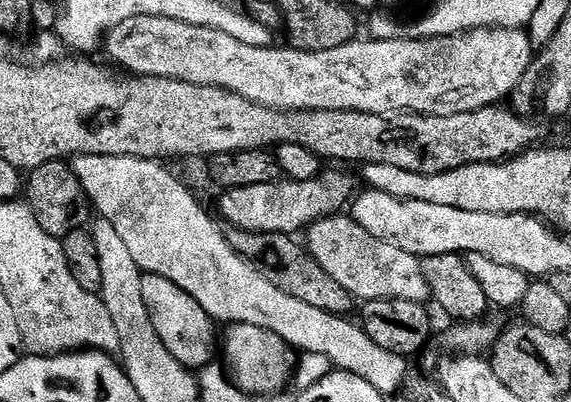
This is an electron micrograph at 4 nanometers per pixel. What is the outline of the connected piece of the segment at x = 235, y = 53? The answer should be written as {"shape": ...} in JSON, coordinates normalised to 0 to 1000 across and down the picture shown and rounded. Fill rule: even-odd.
{"shape":[[[235,40],[235,50],[214,50],[214,60],[207,60],[198,75],[191,75],[179,97],[179,124],[191,134],[207,162],[212,164],[212,177],[222,179],[231,189],[243,189],[247,194],[296,194],[298,199],[319,199],[326,209],[347,209],[361,219],[389,219],[396,229],[410,229],[417,239],[424,239],[431,249],[438,249],[454,264],[464,264],[475,274],[618,274],[620,279],[641,279],[643,284],[758,284],[760,289],[788,289],[802,279],[823,279],[837,269],[851,269],[853,264],[867,264],[881,256],[884,246],[895,239],[904,226],[904,211],[914,199],[914,189],[921,189],[921,169],[928,169],[932,147],[935,142],[935,122],[930,114],[930,102],[925,97],[923,82],[918,75],[825,75],[814,85],[797,85],[795,90],[774,90],[772,95],[725,95],[720,90],[695,90],[690,95],[662,95],[657,100],[643,100],[644,104],[630,104],[632,100],[618,100],[599,109],[599,119],[578,119],[578,129],[529,129],[527,124],[513,124],[503,109],[478,109],[473,114],[447,114],[445,109],[424,109],[424,100],[410,100],[410,90],[396,90],[396,80],[382,80],[366,65],[342,65],[340,60],[319,60],[319,50],[298,50],[291,40]]]}

